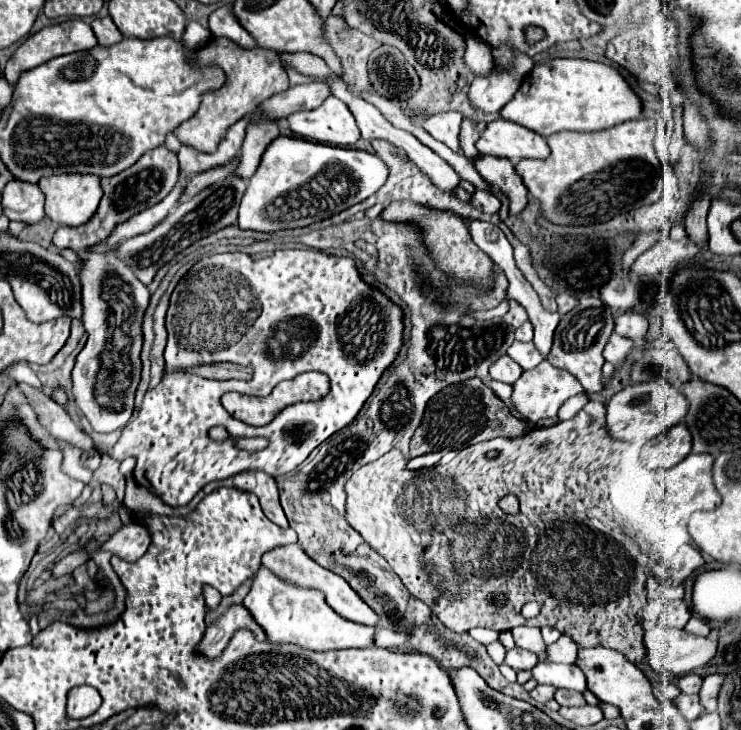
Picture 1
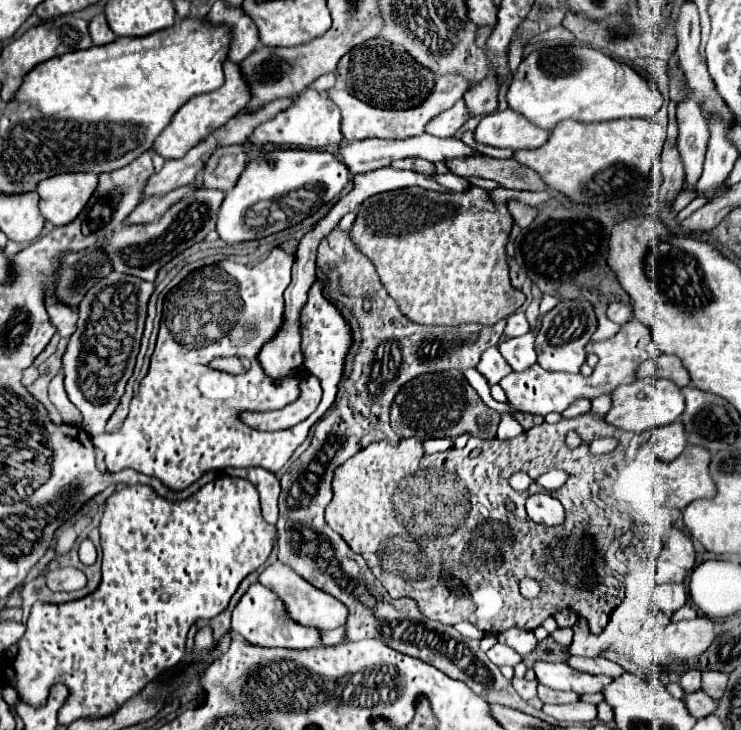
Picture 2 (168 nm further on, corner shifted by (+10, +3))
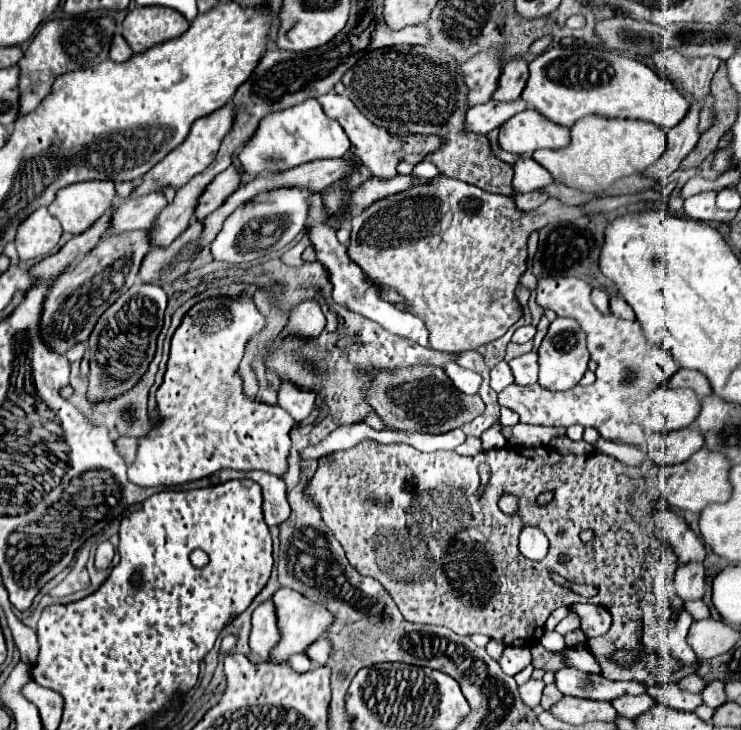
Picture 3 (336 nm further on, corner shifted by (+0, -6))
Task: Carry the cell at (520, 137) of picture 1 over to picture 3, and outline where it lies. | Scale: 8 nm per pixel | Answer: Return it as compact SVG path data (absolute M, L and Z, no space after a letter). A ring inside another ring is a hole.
M528 108L500 126L500 146L512 154L526 154L540 148L564 148L570 142L570 128L544 118L538 110Z

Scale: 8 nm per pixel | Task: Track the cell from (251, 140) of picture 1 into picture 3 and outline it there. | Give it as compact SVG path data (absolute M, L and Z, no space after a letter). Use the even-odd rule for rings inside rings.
M228 166L224 172L220 172L202 192L198 198L194 220L204 220L210 212L214 212L222 202L240 186L240 174L234 166Z

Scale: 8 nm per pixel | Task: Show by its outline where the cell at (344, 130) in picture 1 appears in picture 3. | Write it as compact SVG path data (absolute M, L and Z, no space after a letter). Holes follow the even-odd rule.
M306 100L292 108L268 114L268 118L262 118L254 136L238 152L238 160L244 174L260 176L266 170L284 172L320 158L342 158L348 150L350 140L346 138L342 126L326 118L322 106L318 106L316 100Z

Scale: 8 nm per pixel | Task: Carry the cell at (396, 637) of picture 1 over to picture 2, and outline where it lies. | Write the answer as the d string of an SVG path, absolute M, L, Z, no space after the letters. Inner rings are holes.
M344 627L324 631L324 641L322 641L322 645L334 645L334 643L342 643L342 641L344 641L344 633L346 633L346 629L344 629Z

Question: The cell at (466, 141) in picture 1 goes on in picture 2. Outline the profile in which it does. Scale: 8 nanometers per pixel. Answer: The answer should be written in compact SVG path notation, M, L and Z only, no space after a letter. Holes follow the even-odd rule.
M486 77L484 81L480 81L480 85L476 85L476 89L470 89L464 93L464 101L470 117L494 113L498 105L496 81L492 81L492 77Z

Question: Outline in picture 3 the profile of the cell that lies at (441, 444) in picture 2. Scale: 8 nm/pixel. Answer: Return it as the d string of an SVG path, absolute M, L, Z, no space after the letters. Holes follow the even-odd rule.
M466 436L466 442L460 444L460 446L456 448L456 452L458 452L458 454L466 454L466 456L474 456L474 454L484 452L484 448L482 448L480 438L476 438L476 436Z

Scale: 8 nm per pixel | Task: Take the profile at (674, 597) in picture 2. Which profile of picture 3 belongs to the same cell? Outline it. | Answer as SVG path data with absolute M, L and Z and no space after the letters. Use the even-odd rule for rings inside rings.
M688 562L676 570L674 588L682 602L700 600L704 596L704 564L702 562Z

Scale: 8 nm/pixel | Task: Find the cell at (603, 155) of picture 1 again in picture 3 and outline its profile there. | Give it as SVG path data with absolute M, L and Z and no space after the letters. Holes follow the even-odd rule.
M590 114L580 118L572 126L572 140L566 148L538 150L532 154L532 158L538 164L542 164L554 176L556 182L586 192L600 192L606 190L618 178L644 172L664 154L664 150L666 150L666 136L652 122Z

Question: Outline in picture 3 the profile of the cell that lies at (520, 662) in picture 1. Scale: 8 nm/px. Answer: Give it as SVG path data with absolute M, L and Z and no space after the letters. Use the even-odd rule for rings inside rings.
M508 646L502 654L502 658L498 660L502 672L508 676L518 674L530 662L532 662L532 656L530 656L530 648L526 648L526 646Z

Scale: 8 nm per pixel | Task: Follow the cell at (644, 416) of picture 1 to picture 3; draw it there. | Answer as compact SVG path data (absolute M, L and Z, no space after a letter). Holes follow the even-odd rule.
M660 386L632 408L632 418L648 432L670 432L690 426L700 414L700 398L690 388Z

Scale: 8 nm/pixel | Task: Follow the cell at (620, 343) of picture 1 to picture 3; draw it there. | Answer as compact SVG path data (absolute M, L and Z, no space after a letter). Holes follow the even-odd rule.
M594 288L594 290L592 290L592 302L594 302L594 306L596 306L602 314L610 310L610 308L608 308L608 294L606 294L604 290L600 290L600 288Z

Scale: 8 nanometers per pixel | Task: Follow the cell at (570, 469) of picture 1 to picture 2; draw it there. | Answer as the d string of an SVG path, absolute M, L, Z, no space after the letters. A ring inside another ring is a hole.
M588 411L588 413L582 413L582 415L578 415L578 417L574 417L574 419L564 419L562 417L562 421L558 421L558 423L554 423L554 425L550 425L550 423L542 423L542 425L536 425L536 427L532 427L532 429L528 429L528 431L524 431L524 433L520 433L518 437L514 437L514 439L506 439L506 441L500 441L500 439L476 439L476 437L470 437L468 439L468 443L466 443L466 447L464 449L448 449L448 451L444 451L444 453L434 453L434 455L424 455L422 453L422 445L420 445L420 441L416 441L416 439L404 439L404 441L400 441L400 445L390 445L390 443L386 443L386 441L378 441L378 443L370 443L366 449L362 449L360 453L356 453L354 457L350 457L344 465L340 465L338 469L336 469L336 473L334 473L334 481L332 481L332 491L334 491L334 497L332 497L332 503L328 505L328 509L326 509L326 523L336 531L336 533L340 533L342 535L342 539L350 545L350 549L354 551L354 553L360 553L364 559L366 559L366 563L368 563L368 567L370 567L370 571L382 581L382 585L386 587L386 591L390 593L390 597L392 599L400 599L400 597L410 597L410 599L414 599L416 603L418 603L418 609L428 617L428 619L434 619L434 621L440 621L440 623L444 623L444 625L456 625L456 623L460 623L460 621L470 621L472 625L476 625L480 631L484 631L484 633L502 633L502 631L506 631L506 629L510 629L510 627L520 627L520 629L528 629L528 631L532 631L532 629L536 629L536 627L540 627L542 623L544 623L544 619L546 617L554 617L556 613L560 613L560 611L564 611L564 609L570 609L576 617L584 617L586 621L588 621L588 627L590 627L590 631L592 633L602 633L604 631L604 627L608 625L608 613L612 613L620 603L622 603L622 599L624 599L624 563L622 561L618 561L618 557L614 557L614 555L610 555L610 553L606 553L604 551L604 547L602 547L602 541L600 541L600 533L596 533L596 517L600 517L600 513L596 513L596 505L592 505L592 501L596 501L596 489L600 489L600 485L608 485L608 481L612 481L612 477L616 477L616 473L620 473L620 469L624 469L622 467L622 441L626 441L628 443L628 439L630 439L630 435L626 433L626 431L622 431L622 429L612 429L612 425L608 425L604 419L600 419L596 413L592 413L592 411ZM570 431L576 431L580 437L582 437L582 445L580 447L576 447L576 449L570 449L568 445L566 445L566 435L570 433ZM596 435L616 435L616 439L620 441L618 443L618 447L612 451L612 453L606 453L606 455L600 455L600 457L596 457L596 455L590 455L590 451L588 451L588 445L590 445L590 441L596 437ZM476 447L480 447L480 455L478 457L470 457L470 451L472 449L476 449ZM550 469L562 469L562 471L566 471L566 473L570 473L570 477L568 477L568 481L560 487L560 489L554 489L554 491L544 491L542 487L538 487L536 483L534 485L530 485L530 489L528 491L524 491L524 493L516 493L516 491L512 491L510 489L510 485L508 485L508 477L512 475L512 473L516 473L516 471L526 471L532 479L536 479L536 477L540 477L542 473L546 473L546 471L550 471ZM536 491L544 491L544 493L550 493L552 497L556 497L560 503L562 503L562 507L566 509L566 523L562 523L562 525L556 525L556 527L546 527L546 525L540 525L540 523L534 523L534 521L530 521L530 517L526 515L526 511L524 511L524 501L526 501L526 497L528 495L532 495L532 493L536 493ZM506 501L516 501L516 509L514 511L508 511L506 509ZM526 577L530 577L530 579L534 579L534 581L538 581L538 585L540 585L540 595L534 599L534 603L532 601L528 601L528 599L522 599L522 595L520 595L520 581L522 579L526 579Z

